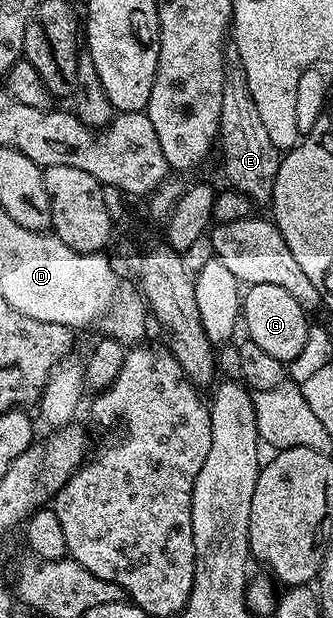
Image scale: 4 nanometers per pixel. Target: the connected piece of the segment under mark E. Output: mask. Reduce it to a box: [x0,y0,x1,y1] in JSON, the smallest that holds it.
[219,47,282,206]

